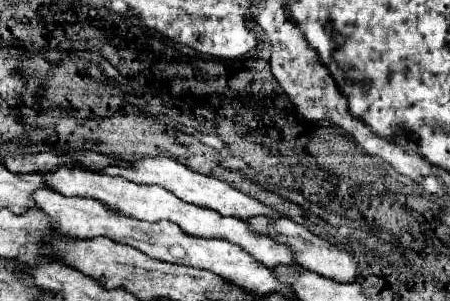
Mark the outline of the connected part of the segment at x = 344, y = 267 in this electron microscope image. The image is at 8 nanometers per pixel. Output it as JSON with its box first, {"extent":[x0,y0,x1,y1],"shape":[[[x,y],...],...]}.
{"extent":[247,217,357,283],"shape":[[[253,217],[253,221],[247,221],[249,229],[253,229],[255,233],[265,233],[269,237],[273,237],[275,241],[281,241],[281,245],[289,245],[289,249],[293,249],[297,253],[297,265],[309,269],[309,271],[315,271],[323,277],[329,277],[329,279],[335,279],[339,283],[351,283],[357,279],[357,263],[353,261],[353,257],[341,249],[337,249],[335,245],[323,241],[321,237],[313,235],[307,227],[303,225],[297,225],[293,223],[291,219],[277,219],[277,221],[265,221],[263,217]]]}

